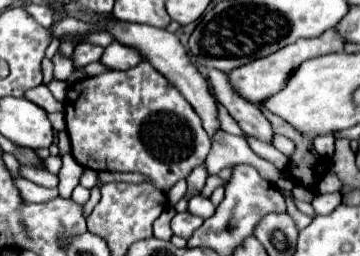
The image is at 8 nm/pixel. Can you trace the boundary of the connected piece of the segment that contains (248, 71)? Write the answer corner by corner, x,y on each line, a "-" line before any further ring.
336,29
332,31
326,31
326,37
320,35
320,37
310,37
310,39
300,39
296,41
294,45
288,45
268,57
262,57
258,61
252,61
248,65
242,65
240,69
234,69
228,77
230,77
230,83
234,85
234,89
246,97
248,101
252,103
258,103
262,99
268,99
272,95
276,95
280,89
284,89
290,73
294,73
306,59
314,59
314,57
320,57
324,55
324,41
326,41
326,53
336,53
336,51
342,51
344,49
344,39
340,41
340,35

